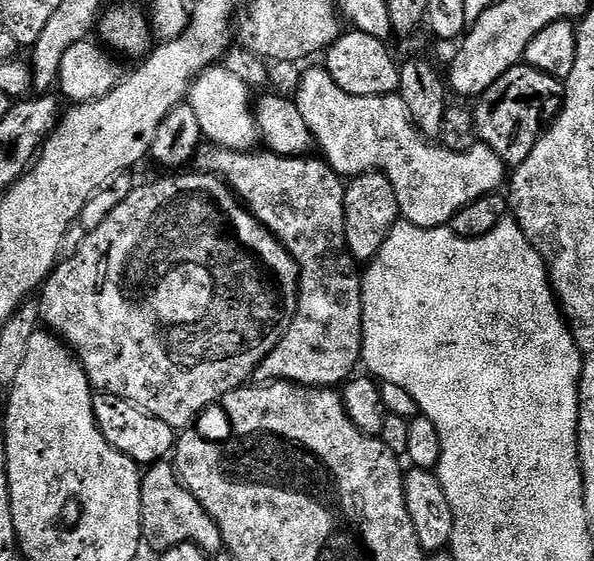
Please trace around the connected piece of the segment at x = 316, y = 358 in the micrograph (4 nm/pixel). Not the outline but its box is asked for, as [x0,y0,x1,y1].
[193,145,365,388]

